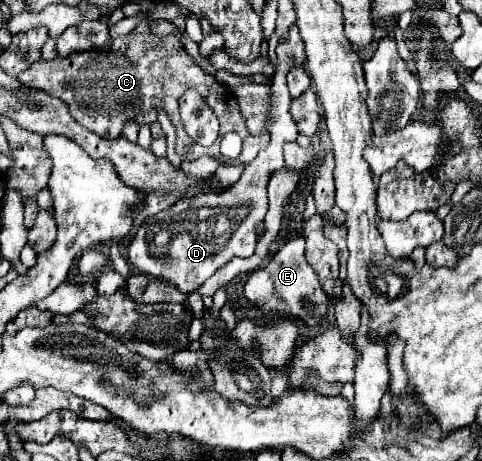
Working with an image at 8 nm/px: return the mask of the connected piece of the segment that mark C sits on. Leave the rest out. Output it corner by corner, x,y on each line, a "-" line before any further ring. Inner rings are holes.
144,19
139,23
124,41
110,41
94,51
74,53
64,59
62,57
56,57
52,61
40,59
32,67
28,67
18,77
18,81
32,89
42,89
48,95
56,95
70,107
72,117
80,125
88,127
90,131
98,133
100,137
112,137
112,139
122,133
122,127
126,121
134,119
142,109
146,111
146,95
148,95
148,99
152,99
152,105
166,109
166,113
170,115
170,119
176,127
176,133
178,133
176,151
180,153
182,159
194,159
194,153
198,157
198,151
194,149
196,145
192,145
190,137
186,135
182,121
180,121
180,111
178,111
178,101
188,87
194,88
202,98
203,94
212,89
212,94
206,97
206,102
220,119
220,135
234,131
242,139
246,139
246,143
244,143
246,155
240,155
236,159
236,163
250,163
256,157
256,151
260,147
266,147
266,143
270,139
268,135
258,135
258,137
250,135
234,93
228,87
216,83
216,79
212,75
208,75
194,61
194,57
184,49
184,45
176,37
152,35
150,19
-
70,69
72,69
72,77
66,79

